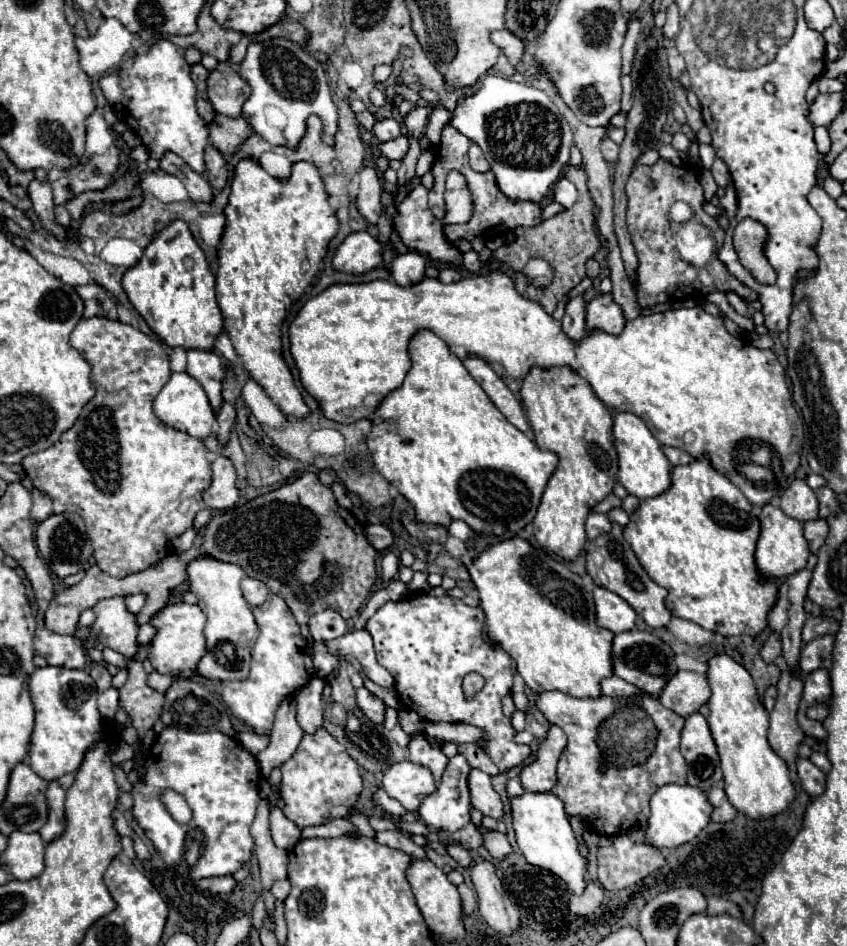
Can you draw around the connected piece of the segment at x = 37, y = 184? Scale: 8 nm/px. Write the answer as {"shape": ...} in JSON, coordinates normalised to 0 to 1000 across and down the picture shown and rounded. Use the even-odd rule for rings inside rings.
{"shape":[[[40,188],[33,197],[33,207],[38,211],[38,220],[45,226],[50,239],[61,245],[66,252],[76,252],[78,243],[66,237],[64,233],[64,214],[61,214],[61,199],[57,190]]]}

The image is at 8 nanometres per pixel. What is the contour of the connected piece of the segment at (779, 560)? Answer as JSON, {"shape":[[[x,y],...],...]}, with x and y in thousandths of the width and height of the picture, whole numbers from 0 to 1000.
{"shape":[[[904,533],[897,543],[897,569],[893,575],[893,600],[902,613],[923,615],[926,611],[945,605],[952,598],[956,584],[954,573],[947,564],[947,554],[942,550],[935,550],[921,541],[919,535]]]}

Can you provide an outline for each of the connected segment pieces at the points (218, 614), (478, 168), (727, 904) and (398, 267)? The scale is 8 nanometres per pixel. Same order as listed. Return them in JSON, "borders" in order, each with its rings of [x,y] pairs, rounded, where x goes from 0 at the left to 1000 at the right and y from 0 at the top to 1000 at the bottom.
{"borders":[[[[234,588],[222,598],[224,626],[234,630],[234,641],[243,649],[243,691],[234,700],[234,710],[248,719],[286,719],[295,708],[295,687],[305,664],[293,636],[283,626],[283,613],[290,609],[281,596],[262,594],[248,588]]],[[[562,152],[555,154],[553,165],[555,165],[555,178],[557,178],[560,182],[576,182],[576,180],[579,180],[579,178],[576,178],[576,171],[571,169],[571,163],[567,161],[567,156],[564,156]]],[[[841,947],[836,949],[836,966],[862,966],[867,970],[876,970],[876,962],[869,953],[864,951],[857,951],[857,949],[848,949],[848,947]]],[[[479,266],[463,275],[460,292],[470,302],[486,302],[501,294],[503,275],[494,266]]]]}

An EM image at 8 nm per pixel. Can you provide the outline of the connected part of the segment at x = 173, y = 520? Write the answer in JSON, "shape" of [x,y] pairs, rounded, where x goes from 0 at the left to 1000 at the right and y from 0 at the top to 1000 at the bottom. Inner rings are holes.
{"shape":[[[111,334],[97,336],[90,342],[83,355],[83,366],[109,385],[106,402],[113,416],[97,431],[90,448],[73,457],[66,469],[31,482],[26,493],[40,516],[61,526],[64,541],[90,541],[104,554],[104,567],[111,577],[116,600],[130,609],[149,609],[196,590],[203,584],[203,571],[217,564],[227,556],[229,545],[243,537],[236,520],[246,516],[250,507],[248,488],[243,486],[246,476],[238,465],[189,446],[179,433],[184,416],[203,395],[198,374],[189,362],[175,357],[161,345]]]}

